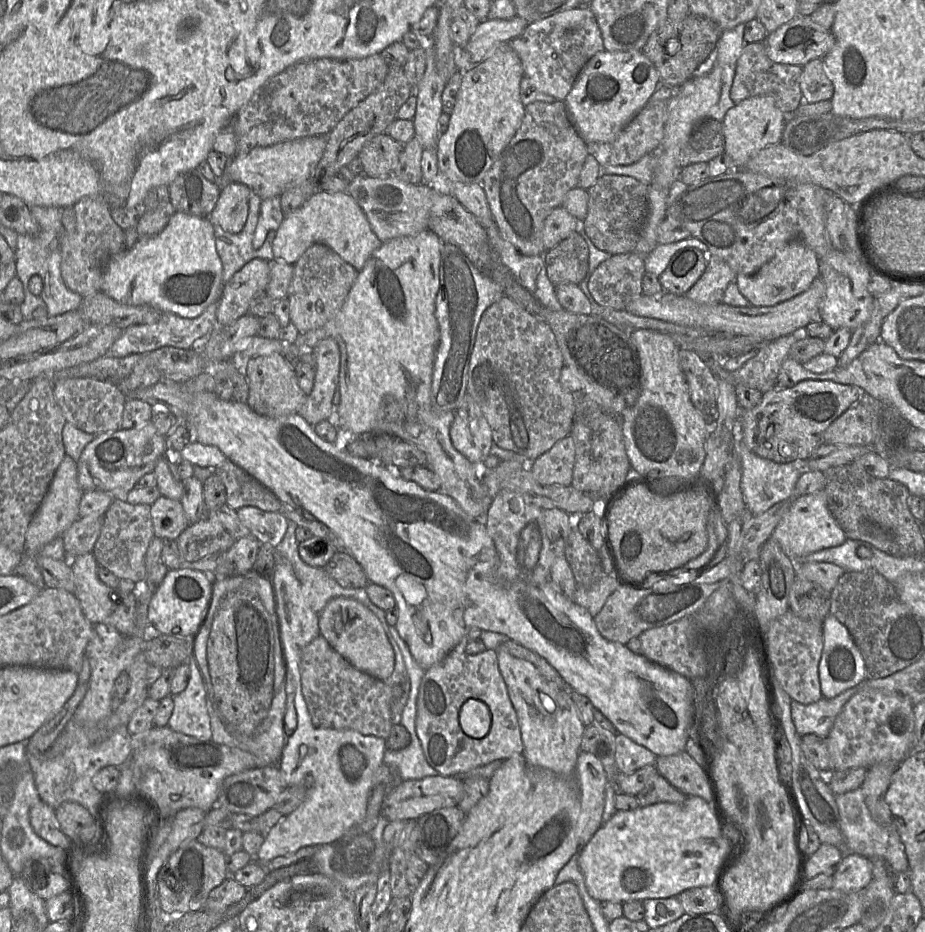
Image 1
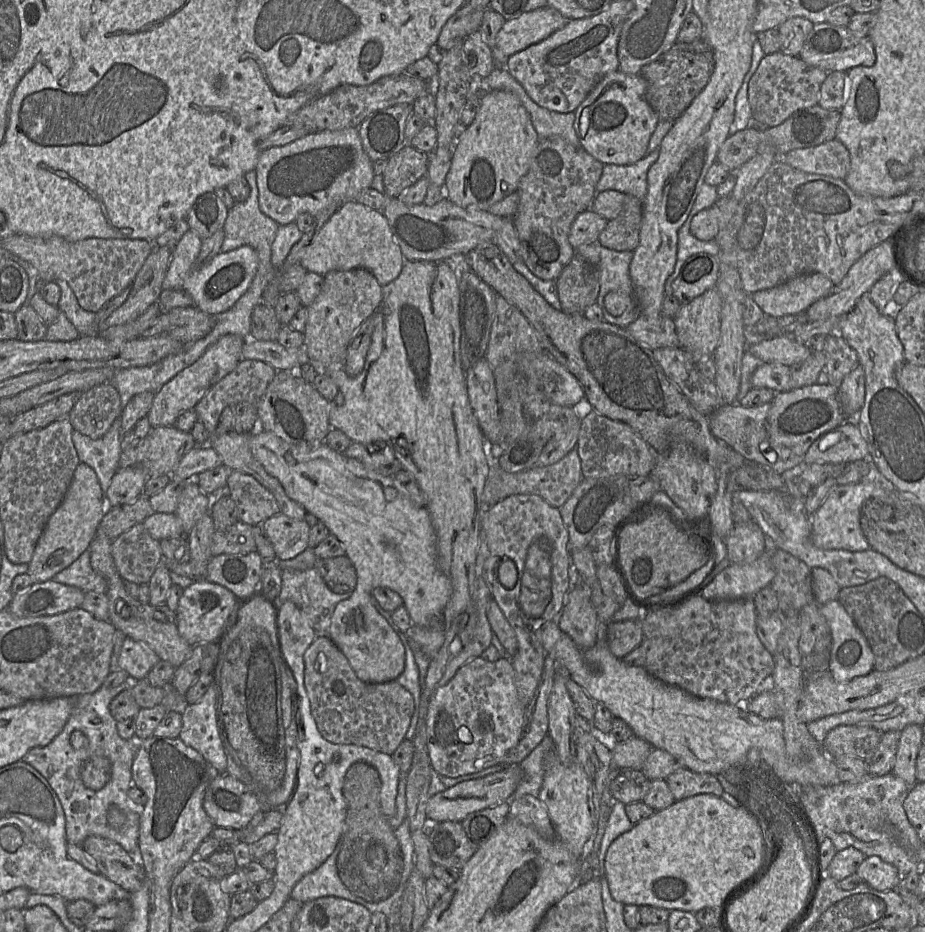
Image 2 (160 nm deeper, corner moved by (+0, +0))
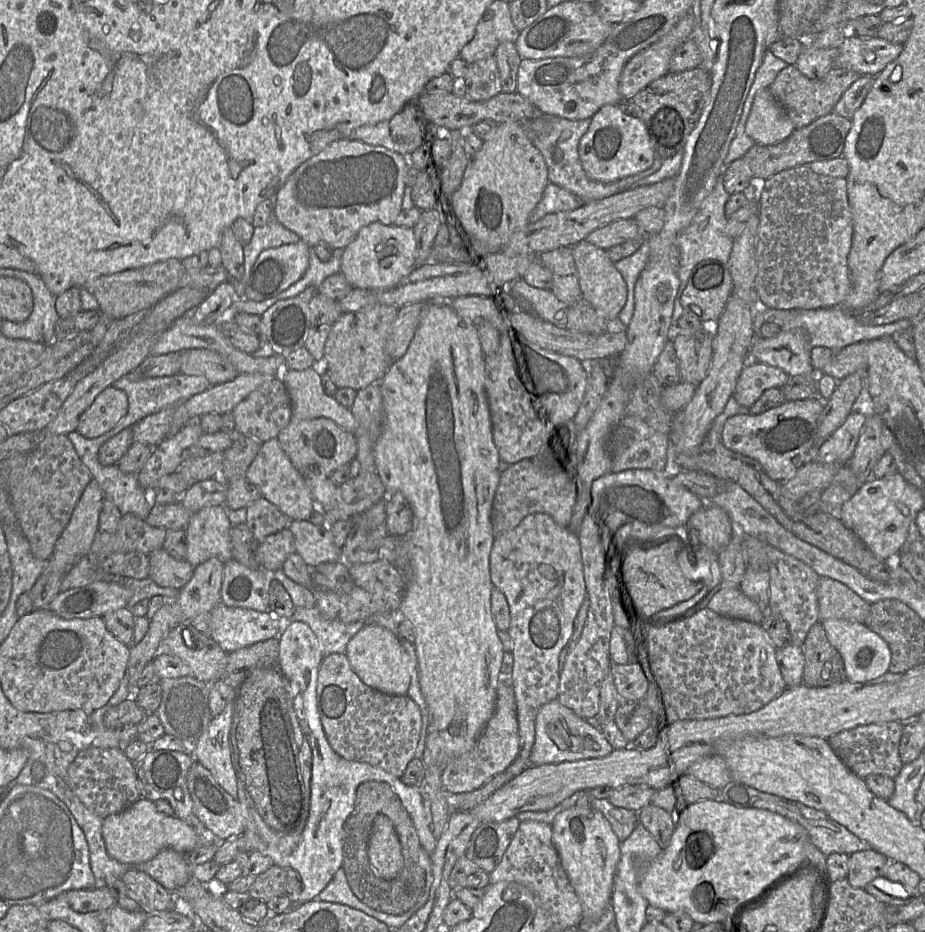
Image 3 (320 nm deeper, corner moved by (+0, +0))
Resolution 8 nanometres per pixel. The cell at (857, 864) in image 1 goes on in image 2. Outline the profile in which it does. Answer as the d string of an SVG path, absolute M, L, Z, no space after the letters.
M867 856L856 874L870 887L879 891L895 890L901 882L898 869L878 856Z

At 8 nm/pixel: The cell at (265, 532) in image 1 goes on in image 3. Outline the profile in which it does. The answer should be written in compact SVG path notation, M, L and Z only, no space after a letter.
M291 520L288 529L294 536L295 553L308 566L342 561L341 548L334 544L328 526L317 526L307 520Z

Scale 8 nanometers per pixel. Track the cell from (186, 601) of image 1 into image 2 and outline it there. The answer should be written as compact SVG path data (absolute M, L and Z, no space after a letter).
M207 580L193 581L182 589L176 609L176 623L180 636L192 647L218 642L236 621L240 601L229 590Z

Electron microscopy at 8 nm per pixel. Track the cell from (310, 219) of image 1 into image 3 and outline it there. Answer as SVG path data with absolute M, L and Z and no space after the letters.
M373 222L364 226L342 252L340 271L354 289L387 290L415 267L416 239L413 229Z

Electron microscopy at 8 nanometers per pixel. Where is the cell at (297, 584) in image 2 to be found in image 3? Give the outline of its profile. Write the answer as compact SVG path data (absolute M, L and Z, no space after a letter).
M316 606L297 608L290 621L306 623L318 638L323 655L344 654L350 639L363 627L364 621L346 624L338 620L324 618Z

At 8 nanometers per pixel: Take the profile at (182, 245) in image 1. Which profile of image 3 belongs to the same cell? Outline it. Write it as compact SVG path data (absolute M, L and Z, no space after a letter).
M299 241L266 249L259 254L251 270L244 273L242 283L232 281L231 278L230 281L235 284L235 289L241 298L262 301L276 297L305 275L309 266L311 248L307 243Z

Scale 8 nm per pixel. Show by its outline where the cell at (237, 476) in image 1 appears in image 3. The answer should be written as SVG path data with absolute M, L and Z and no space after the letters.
M263 496L249 504L246 507L246 513L247 527L258 542L288 527L291 521Z

